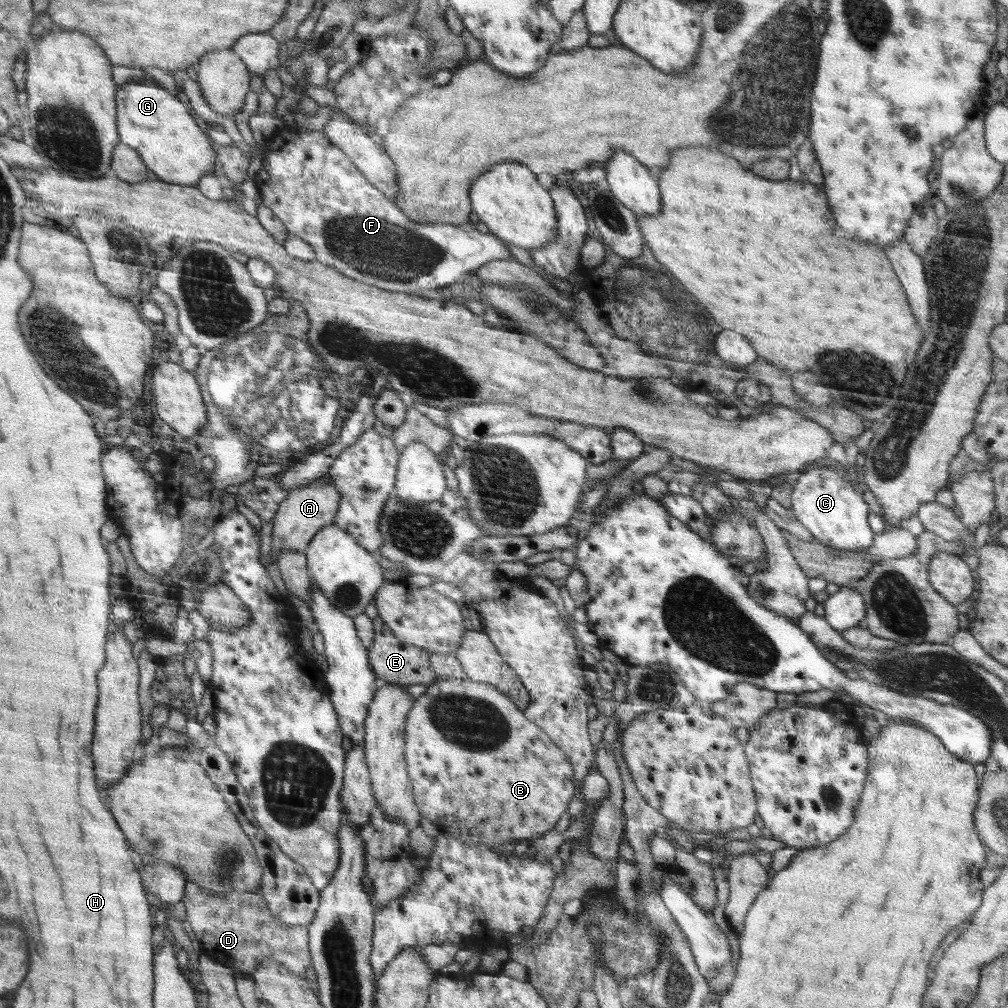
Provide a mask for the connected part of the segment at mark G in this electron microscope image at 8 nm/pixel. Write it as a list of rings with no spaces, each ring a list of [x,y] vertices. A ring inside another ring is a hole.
[[[130,83],[119,88],[118,103],[120,143],[136,150],[160,180],[196,186],[204,174],[214,173],[217,156],[210,148],[210,140],[176,95],[158,84]]]

